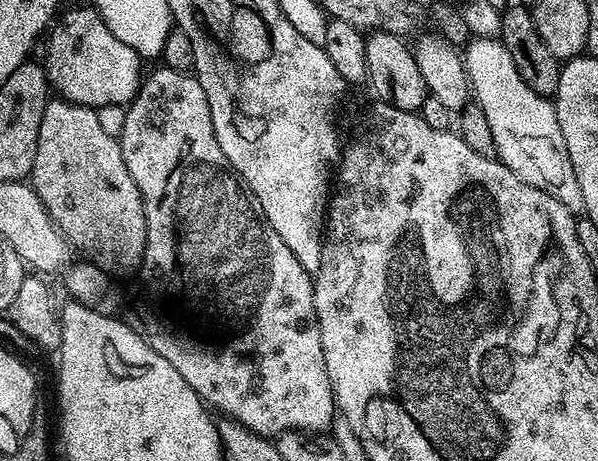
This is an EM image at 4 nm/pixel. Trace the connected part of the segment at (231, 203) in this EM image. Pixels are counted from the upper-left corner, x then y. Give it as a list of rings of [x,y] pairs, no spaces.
[[[160,68],[141,81],[135,98],[124,112],[124,123],[118,129],[118,141],[122,148],[122,160],[126,160],[126,168],[134,184],[138,184],[146,216],[146,244],[142,259],[145,302],[142,326],[154,352],[158,352],[158,356],[165,360],[170,360],[182,380],[186,380],[186,384],[190,384],[190,388],[194,388],[197,396],[213,411],[221,410],[219,413],[223,417],[241,422],[243,426],[250,428],[250,432],[271,439],[288,431],[327,431],[338,411],[336,394],[332,391],[332,381],[326,372],[320,323],[316,320],[313,275],[308,274],[302,264],[298,264],[294,252],[286,248],[282,236],[278,236],[278,232],[270,228],[258,200],[241,180],[236,169],[228,163],[222,148],[218,148],[218,136],[214,136],[214,120],[210,116],[210,104],[206,104],[206,92],[202,92],[202,84],[191,73]]]

